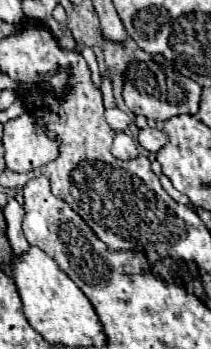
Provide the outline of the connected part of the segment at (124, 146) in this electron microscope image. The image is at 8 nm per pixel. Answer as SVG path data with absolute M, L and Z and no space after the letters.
M116 133L114 143L112 143L112 155L118 159L134 159L138 157L138 149L132 137L128 137L126 133Z

